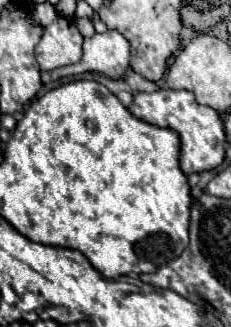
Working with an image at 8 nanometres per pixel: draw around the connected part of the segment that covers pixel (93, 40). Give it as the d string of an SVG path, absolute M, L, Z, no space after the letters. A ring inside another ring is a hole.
M106 31L102 35L94 33L92 37L84 37L82 49L84 49L84 55L76 65L66 65L66 67L60 67L60 69L54 69L54 71L44 71L42 83L50 83L50 81L56 81L56 79L66 77L66 75L80 75L80 73L86 73L86 71L98 71L98 73L108 75L110 79L122 79L128 65L130 65L130 45L118 31Z

